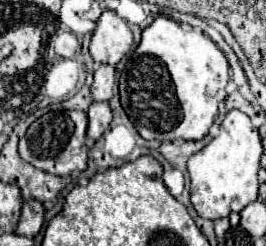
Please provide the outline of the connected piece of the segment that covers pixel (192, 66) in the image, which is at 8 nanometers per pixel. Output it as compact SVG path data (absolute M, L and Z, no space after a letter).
M157 16L143 30L139 46L135 48L135 52L131 54L119 76L121 106L145 140L175 140L175 138L203 140L217 118L219 104L227 96L225 92L227 82L229 82L229 62L207 34L199 30L185 30L175 20L167 16Z

